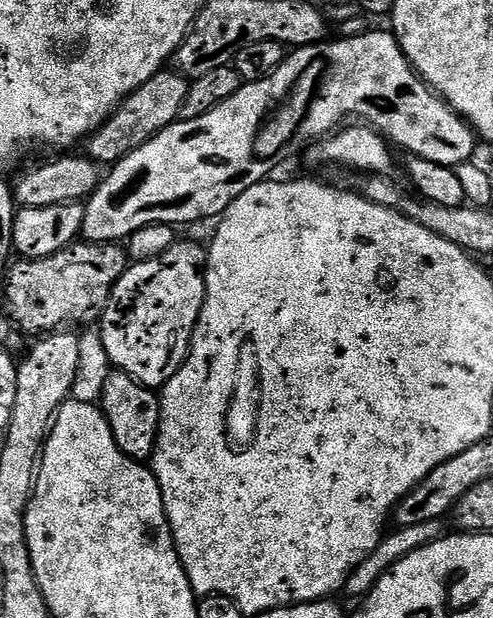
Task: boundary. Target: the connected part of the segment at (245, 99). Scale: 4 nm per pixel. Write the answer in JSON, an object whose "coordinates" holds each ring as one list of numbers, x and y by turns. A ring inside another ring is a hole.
{"coordinates":[[367,31,359,37,343,36,340,41,327,39,317,45,304,45,295,48,293,51,287,52,284,60,280,63,280,67,276,71,272,71,272,75,268,75,259,81,247,81,243,84,240,91,236,91,236,95,232,95,232,99,228,99,224,103,220,103,220,107,216,107,212,111,208,111,208,115,200,115,200,119,192,119,191,121,175,121,164,131,160,131,148,143,144,143,139,149,133,149,127,157,123,157,103,176,102,182,90,198,85,202,86,210,84,211,84,223,82,224,81,240,93,241,96,245,105,245,107,243,122,243,130,238,133,233,140,231,140,227,148,227,149,225,172,225,181,227,181,225,190,225,193,221,202,221,205,217,217,218,226,212,226,208,244,191,248,191,248,187,252,187,256,183,267,180,271,176,270,173,277,167,281,161,286,161,293,155,294,149,305,150,311,143,317,143,333,134,335,131,341,130,347,123,357,119,359,122,365,123,371,129,377,129,387,142,399,145,402,149,407,149,410,157,419,157,420,159,429,159,431,163,440,163,441,165,449,165,457,167,467,164,471,160,470,157,474,153,474,141,476,142,476,134,470,128,469,121,465,121,463,117,457,113,447,101,443,101,421,77,418,72,410,66,410,61,402,54,402,48,398,45,398,38,393,32,373,33]]}

